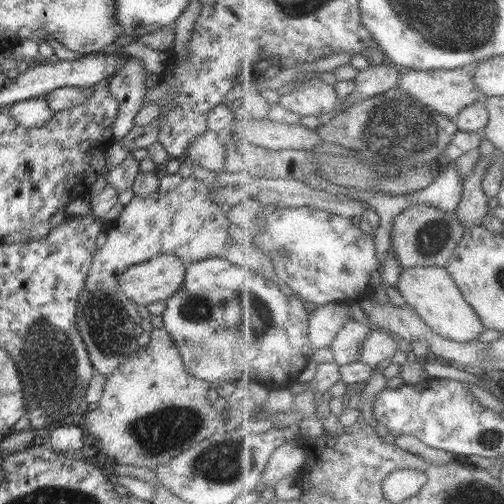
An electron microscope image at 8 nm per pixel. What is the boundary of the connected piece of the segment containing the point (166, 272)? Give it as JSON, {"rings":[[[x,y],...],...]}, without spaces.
{"rings":[[[159,254],[142,264],[130,266],[118,276],[118,287],[129,300],[137,305],[150,305],[159,300],[167,300],[182,286],[187,263],[171,254]]]}

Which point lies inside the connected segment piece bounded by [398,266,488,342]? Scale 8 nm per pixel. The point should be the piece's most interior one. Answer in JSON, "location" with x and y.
{"location":[432,290]}

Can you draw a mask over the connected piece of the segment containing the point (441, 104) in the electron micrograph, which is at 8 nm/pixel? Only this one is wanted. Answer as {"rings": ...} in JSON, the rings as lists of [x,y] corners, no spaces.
{"rings":[[[475,67],[458,68],[454,70],[434,69],[416,70],[411,69],[401,78],[400,88],[406,90],[412,98],[422,102],[424,106],[433,109],[451,120],[456,121],[465,108],[486,97],[485,93],[476,84]]]}

